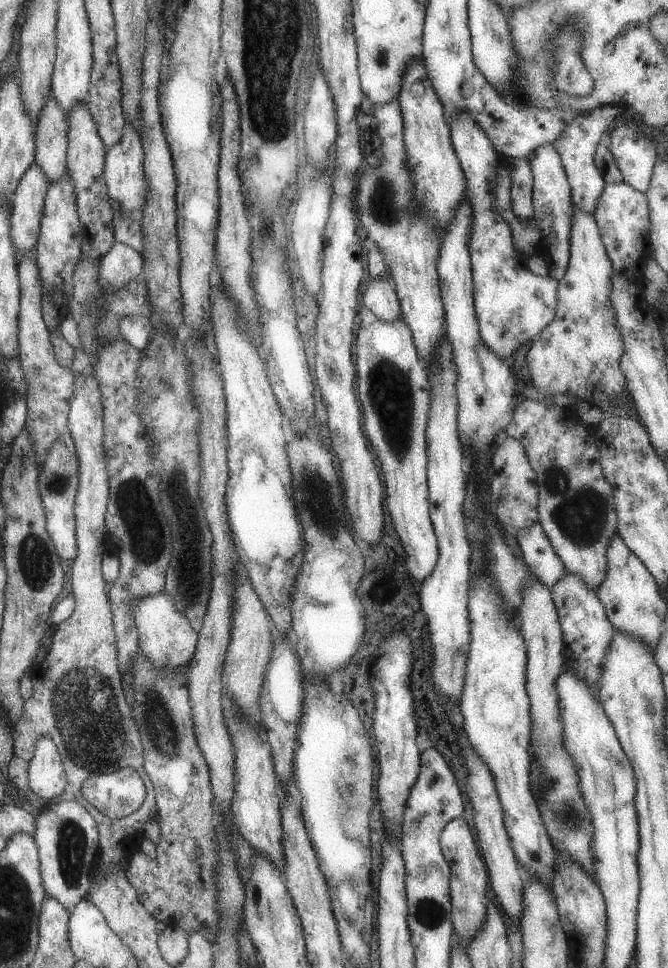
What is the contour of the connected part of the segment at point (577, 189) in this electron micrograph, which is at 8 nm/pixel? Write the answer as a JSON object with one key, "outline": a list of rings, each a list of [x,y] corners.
{"outline":[[[601,106],[585,113],[579,113],[564,127],[553,142],[554,150],[561,160],[565,176],[570,186],[572,205],[585,214],[593,214],[597,198],[603,190],[604,182],[594,163],[594,153],[600,142],[604,142],[604,133],[611,128],[616,117],[624,116],[624,109],[615,106]]]}

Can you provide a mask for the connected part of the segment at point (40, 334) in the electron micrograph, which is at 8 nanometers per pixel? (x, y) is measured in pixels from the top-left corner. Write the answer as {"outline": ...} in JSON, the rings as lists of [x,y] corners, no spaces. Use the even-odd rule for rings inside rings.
{"outline":[[[33,248],[18,260],[20,280],[20,303],[18,314],[18,346],[16,355],[24,371],[26,390],[27,422],[25,429],[30,433],[38,463],[42,462],[47,448],[62,433],[68,431],[69,400],[72,398],[73,374],[61,367],[56,360],[50,333],[45,327],[41,313],[42,284],[38,278],[36,252]]]}

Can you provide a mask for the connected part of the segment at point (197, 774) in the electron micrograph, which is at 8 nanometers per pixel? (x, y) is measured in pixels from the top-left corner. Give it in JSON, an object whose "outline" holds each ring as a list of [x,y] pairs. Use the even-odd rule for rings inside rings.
{"outline":[[[139,652],[132,659],[130,676],[132,687],[131,717],[135,722],[142,747],[142,766],[154,789],[156,801],[155,820],[158,822],[160,836],[157,842],[154,860],[147,862],[141,853],[129,858],[126,878],[135,890],[143,909],[155,920],[166,926],[177,927],[189,932],[201,934],[212,944],[216,930],[216,887],[213,885],[216,869],[216,851],[214,850],[214,798],[210,790],[208,766],[201,755],[194,734],[191,706],[186,686],[185,668],[167,671],[154,668],[152,663]]]}

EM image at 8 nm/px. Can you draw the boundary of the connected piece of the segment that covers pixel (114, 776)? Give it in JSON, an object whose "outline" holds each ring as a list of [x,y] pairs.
{"outline":[[[124,767],[87,778],[81,784],[81,795],[100,815],[109,819],[123,819],[140,808],[146,791],[137,772]]]}

